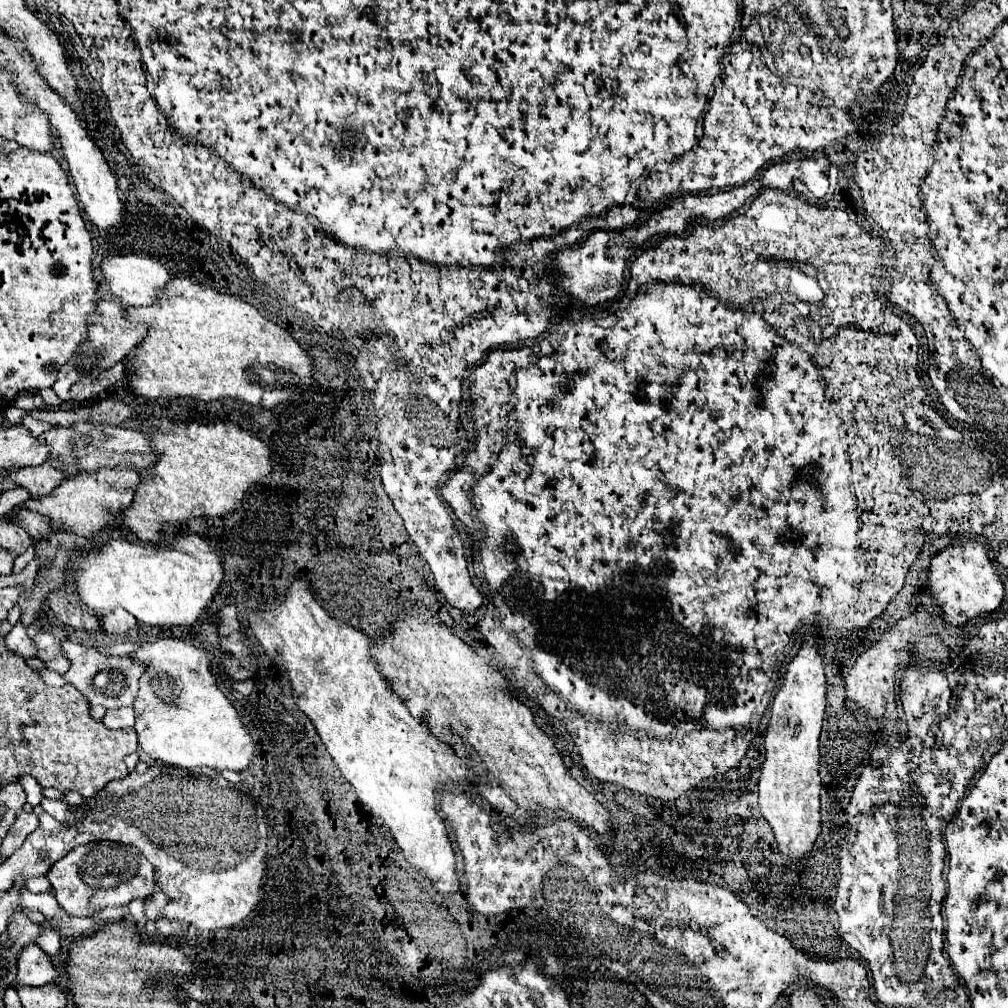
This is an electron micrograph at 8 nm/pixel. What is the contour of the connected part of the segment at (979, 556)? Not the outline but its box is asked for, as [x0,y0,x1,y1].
[929,542,1003,626]

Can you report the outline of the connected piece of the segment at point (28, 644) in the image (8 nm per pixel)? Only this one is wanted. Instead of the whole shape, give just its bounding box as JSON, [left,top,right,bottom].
[5,622,33,658]

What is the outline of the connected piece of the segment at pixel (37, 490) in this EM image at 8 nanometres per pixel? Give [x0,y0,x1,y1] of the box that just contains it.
[7,462,65,498]

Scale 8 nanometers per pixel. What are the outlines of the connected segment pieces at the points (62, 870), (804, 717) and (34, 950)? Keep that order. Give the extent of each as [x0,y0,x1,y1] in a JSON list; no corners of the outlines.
[[47,842,155,916],[759,636,827,852],[17,944,57,986]]

